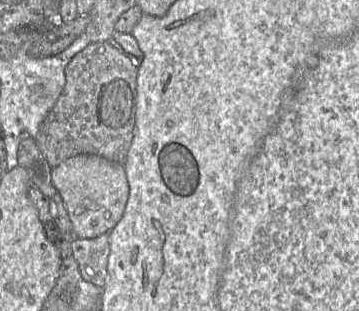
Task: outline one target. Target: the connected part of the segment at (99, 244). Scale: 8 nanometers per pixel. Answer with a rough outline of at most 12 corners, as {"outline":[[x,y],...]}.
{"outline":[[109,232],[73,240],[82,278],[107,284]]}

